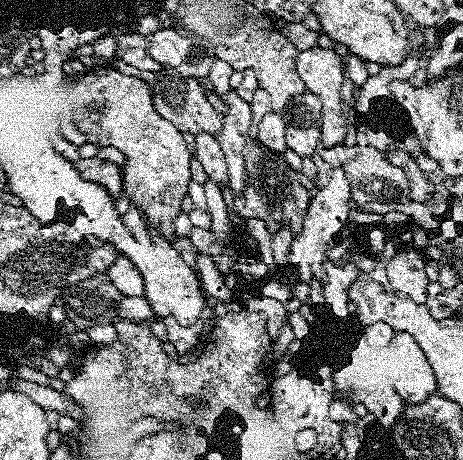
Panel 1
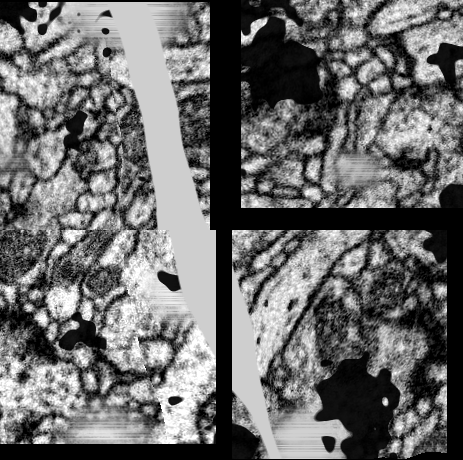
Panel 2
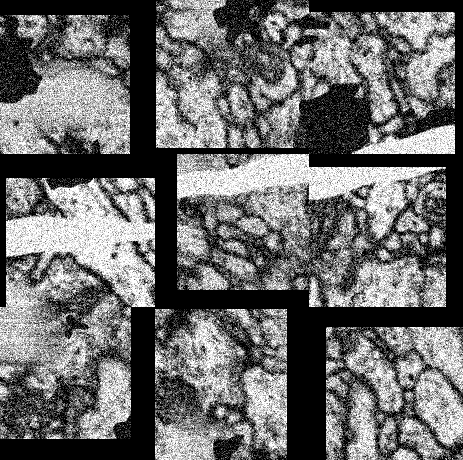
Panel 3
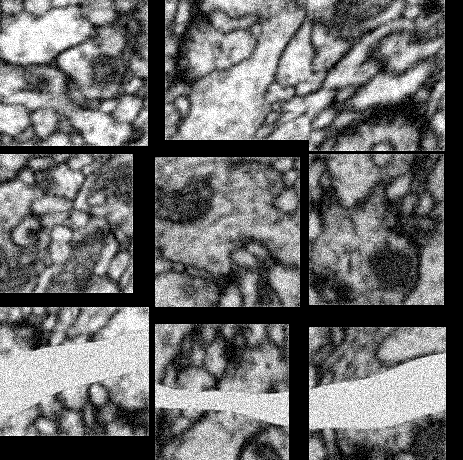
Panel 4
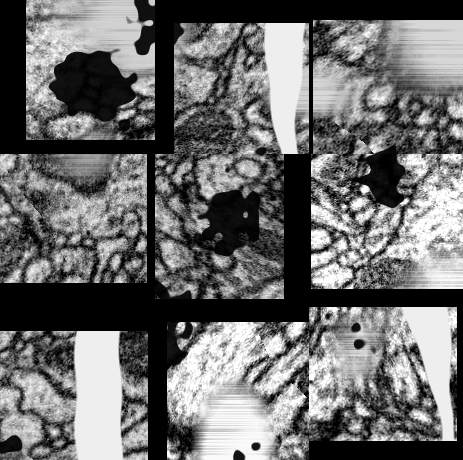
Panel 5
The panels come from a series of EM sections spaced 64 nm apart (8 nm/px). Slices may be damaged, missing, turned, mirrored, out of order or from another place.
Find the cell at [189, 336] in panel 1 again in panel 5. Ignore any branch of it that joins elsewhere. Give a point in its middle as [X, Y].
[176, 254]

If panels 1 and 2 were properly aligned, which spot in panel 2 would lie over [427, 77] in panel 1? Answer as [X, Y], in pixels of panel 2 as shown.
[7, 45]

